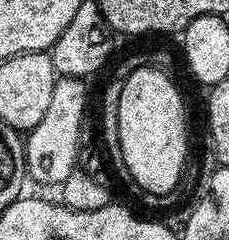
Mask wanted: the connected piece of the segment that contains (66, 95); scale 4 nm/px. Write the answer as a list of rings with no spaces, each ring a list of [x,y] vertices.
[[[58,77],[51,89],[51,102],[43,121],[28,132],[25,139],[25,170],[28,178],[37,183],[60,185],[71,177],[78,166],[77,146],[81,143],[81,126],[85,123],[85,106],[89,103],[89,91],[81,79]]]

